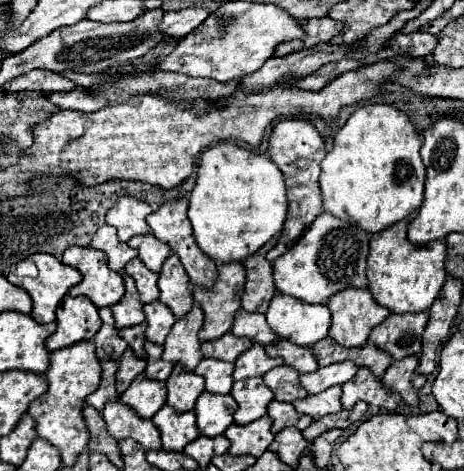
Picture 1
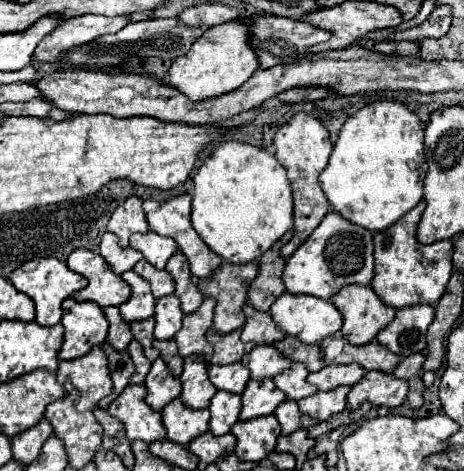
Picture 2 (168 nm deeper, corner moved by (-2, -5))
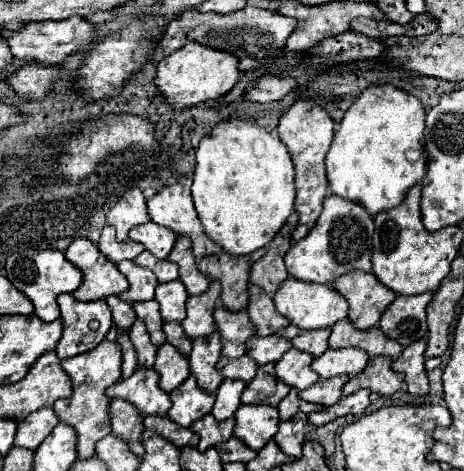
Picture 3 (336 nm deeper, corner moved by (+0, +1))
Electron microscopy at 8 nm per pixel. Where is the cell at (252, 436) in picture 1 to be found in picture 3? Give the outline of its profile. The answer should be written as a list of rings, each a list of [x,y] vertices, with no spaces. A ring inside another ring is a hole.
[[[241,404],[239,410],[235,412],[235,430],[233,436],[239,438],[243,444],[247,444],[247,448],[259,452],[265,442],[269,442],[275,434],[277,434],[277,426],[279,426],[279,410],[275,406],[245,406]]]

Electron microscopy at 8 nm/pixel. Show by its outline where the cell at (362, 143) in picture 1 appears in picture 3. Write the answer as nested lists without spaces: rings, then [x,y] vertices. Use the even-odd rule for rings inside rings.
[[[371,86],[363,90],[363,94],[353,102],[353,106],[345,112],[331,148],[327,152],[327,180],[331,194],[337,194],[345,200],[361,204],[371,216],[381,210],[393,208],[403,202],[409,188],[419,184],[427,172],[427,158],[423,151],[423,126],[425,126],[425,110],[421,102],[393,86]]]

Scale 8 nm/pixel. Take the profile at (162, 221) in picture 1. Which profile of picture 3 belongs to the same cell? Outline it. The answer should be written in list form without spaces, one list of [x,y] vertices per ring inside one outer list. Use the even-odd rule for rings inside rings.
[[[181,178],[157,192],[147,202],[147,212],[155,224],[167,226],[179,236],[191,238],[193,254],[197,260],[221,252],[221,248],[205,236],[203,226],[197,218],[191,200],[191,178]]]

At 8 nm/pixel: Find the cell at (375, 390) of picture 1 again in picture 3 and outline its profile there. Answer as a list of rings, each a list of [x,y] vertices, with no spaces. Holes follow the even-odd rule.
[[[381,356],[381,358],[371,358],[367,368],[345,384],[343,394],[349,396],[361,388],[367,388],[381,396],[391,396],[401,388],[401,384],[403,384],[403,376],[391,368],[389,358]]]

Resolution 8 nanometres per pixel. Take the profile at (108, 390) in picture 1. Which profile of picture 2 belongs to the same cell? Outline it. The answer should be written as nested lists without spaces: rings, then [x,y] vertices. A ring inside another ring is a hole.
[[[103,342],[103,350],[105,350],[107,358],[109,358],[109,370],[111,370],[111,378],[113,378],[113,392],[99,402],[99,406],[101,406],[103,410],[107,410],[107,406],[109,406],[109,404],[123,392],[123,388],[129,384],[129,378],[131,378],[131,374],[133,374],[133,360],[131,360],[131,356],[129,356],[127,352],[119,352],[119,350],[115,350],[111,344],[107,344],[107,342]]]

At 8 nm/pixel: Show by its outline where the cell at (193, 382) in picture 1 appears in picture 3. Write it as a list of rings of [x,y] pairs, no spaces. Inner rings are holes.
[[[213,332],[205,338],[193,340],[193,350],[189,354],[189,372],[197,380],[199,388],[203,388],[209,394],[215,394],[219,384],[223,382],[221,374],[215,370],[215,364],[219,360],[221,342],[219,332]]]

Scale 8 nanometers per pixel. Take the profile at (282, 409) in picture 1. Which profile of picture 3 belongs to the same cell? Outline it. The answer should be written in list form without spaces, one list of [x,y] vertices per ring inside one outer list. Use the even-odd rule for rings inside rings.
[[[291,388],[291,392],[279,402],[279,416],[281,420],[289,420],[293,418],[297,412],[299,412],[299,404],[301,404],[301,398],[299,398],[299,390],[297,388]]]

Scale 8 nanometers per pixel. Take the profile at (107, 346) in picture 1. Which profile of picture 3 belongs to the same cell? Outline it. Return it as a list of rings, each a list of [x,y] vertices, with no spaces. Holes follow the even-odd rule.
[[[109,296],[107,304],[109,304],[111,312],[113,312],[113,324],[117,328],[121,328],[123,332],[127,332],[133,326],[133,322],[135,322],[133,308],[129,304],[125,304],[123,300],[119,300],[117,296]]]

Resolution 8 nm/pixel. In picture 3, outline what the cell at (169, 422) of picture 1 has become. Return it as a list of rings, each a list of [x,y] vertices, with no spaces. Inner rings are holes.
[[[191,376],[179,388],[175,388],[169,396],[171,396],[173,406],[167,412],[167,416],[183,428],[189,428],[193,422],[207,416],[213,408],[213,402],[215,402],[215,396],[205,394],[197,386],[195,378],[191,378]]]

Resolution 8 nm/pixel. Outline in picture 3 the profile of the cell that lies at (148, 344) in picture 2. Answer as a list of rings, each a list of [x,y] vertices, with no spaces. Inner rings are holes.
[[[149,300],[149,302],[141,302],[141,304],[133,304],[133,310],[135,310],[137,318],[141,318],[141,322],[147,326],[151,342],[159,348],[165,342],[165,334],[161,330],[163,320],[159,316],[159,304],[155,300]]]

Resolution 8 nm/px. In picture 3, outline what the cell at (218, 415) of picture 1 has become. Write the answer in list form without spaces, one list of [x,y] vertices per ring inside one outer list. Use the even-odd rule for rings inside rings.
[[[223,380],[219,390],[217,390],[217,400],[215,406],[211,410],[211,414],[215,416],[217,422],[223,422],[227,418],[231,418],[235,414],[235,410],[241,404],[241,392],[243,392],[245,384],[241,380]]]

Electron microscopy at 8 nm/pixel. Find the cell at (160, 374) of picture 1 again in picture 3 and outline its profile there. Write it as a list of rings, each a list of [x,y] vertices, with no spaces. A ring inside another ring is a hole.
[[[167,322],[167,324],[163,324],[163,332],[165,332],[169,344],[173,344],[183,356],[189,356],[189,352],[191,352],[191,340],[185,336],[185,332],[183,332],[179,322]]]

